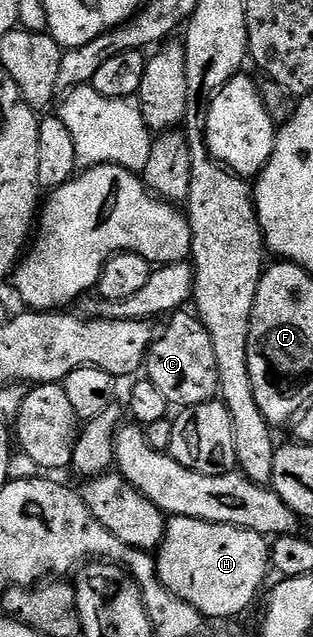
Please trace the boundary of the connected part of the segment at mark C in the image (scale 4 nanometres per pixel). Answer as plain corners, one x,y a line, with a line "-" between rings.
181,309
167,320
164,332
157,334
152,341
146,360
146,377
154,381
154,385
166,397
166,401
176,409
193,407
199,403
206,403
217,398
220,386
218,385
218,361
214,361
214,344
210,341
210,333
205,329
195,314

